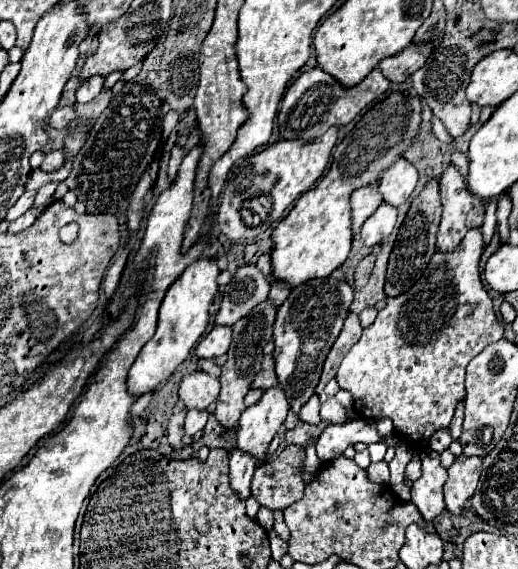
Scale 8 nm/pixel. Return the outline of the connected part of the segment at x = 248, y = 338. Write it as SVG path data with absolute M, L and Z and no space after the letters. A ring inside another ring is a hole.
M264 301L262 305L254 307L252 313L248 317L244 317L242 321L234 323L234 335L232 335L232 345L228 349L228 361L222 365L222 375L220 375L220 383L222 383L222 391L218 395L216 401L216 409L214 415L220 421L220 425L224 429L234 429L238 425L240 415L244 413L246 405L244 405L244 397L250 391L250 385L256 377L256 373L262 367L262 359L264 359L264 345L272 339L272 325L276 319L276 309L270 301Z

